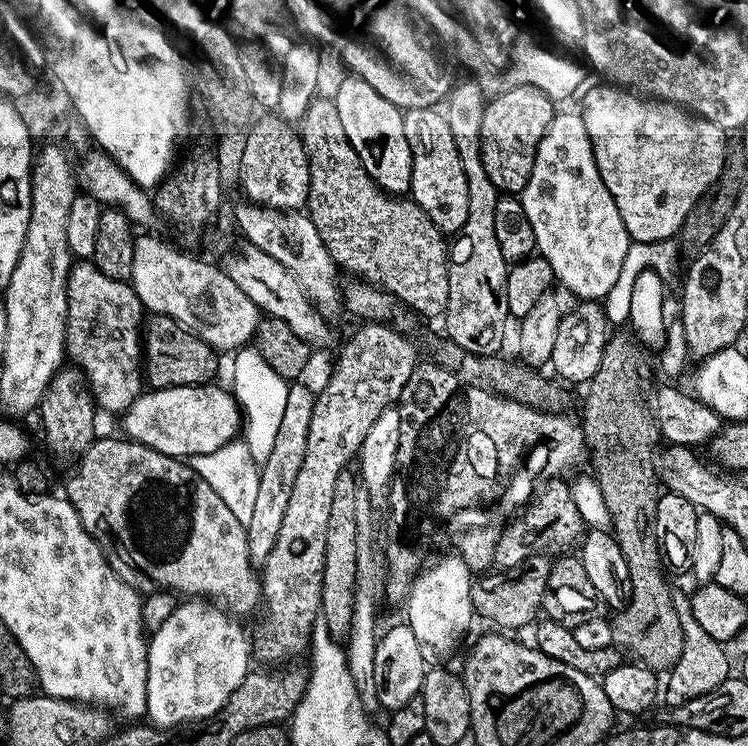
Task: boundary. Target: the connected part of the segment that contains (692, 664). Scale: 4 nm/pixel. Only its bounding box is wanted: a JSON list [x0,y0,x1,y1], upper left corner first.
[662,595,730,708]

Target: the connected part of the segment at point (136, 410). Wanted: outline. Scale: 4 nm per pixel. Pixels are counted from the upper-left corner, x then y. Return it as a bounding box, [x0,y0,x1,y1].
[123,386,242,458]

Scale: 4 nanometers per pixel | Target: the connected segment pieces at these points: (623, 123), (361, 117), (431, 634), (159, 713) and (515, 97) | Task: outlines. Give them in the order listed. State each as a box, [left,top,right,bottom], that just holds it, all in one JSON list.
[[578,82,730,244],[334,74,412,194],[404,555,476,667],[145,598,252,730],[480,84,554,194]]

